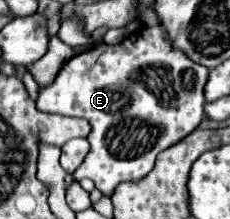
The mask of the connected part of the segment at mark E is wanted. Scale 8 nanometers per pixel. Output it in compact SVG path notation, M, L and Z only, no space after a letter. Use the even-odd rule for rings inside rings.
M153 25L127 35L119 45L99 43L93 49L73 55L59 69L53 83L49 83L47 87L39 87L37 109L43 113L61 113L89 121L91 135L87 137L87 141L91 143L91 151L73 175L77 181L89 177L103 195L111 195L119 183L137 181L147 175L161 151L179 143L199 127L199 123L203 121L203 89L207 77L207 67L193 63L191 59L187 59L187 55L183 55L183 51L171 49L167 35L163 35L159 25Z

